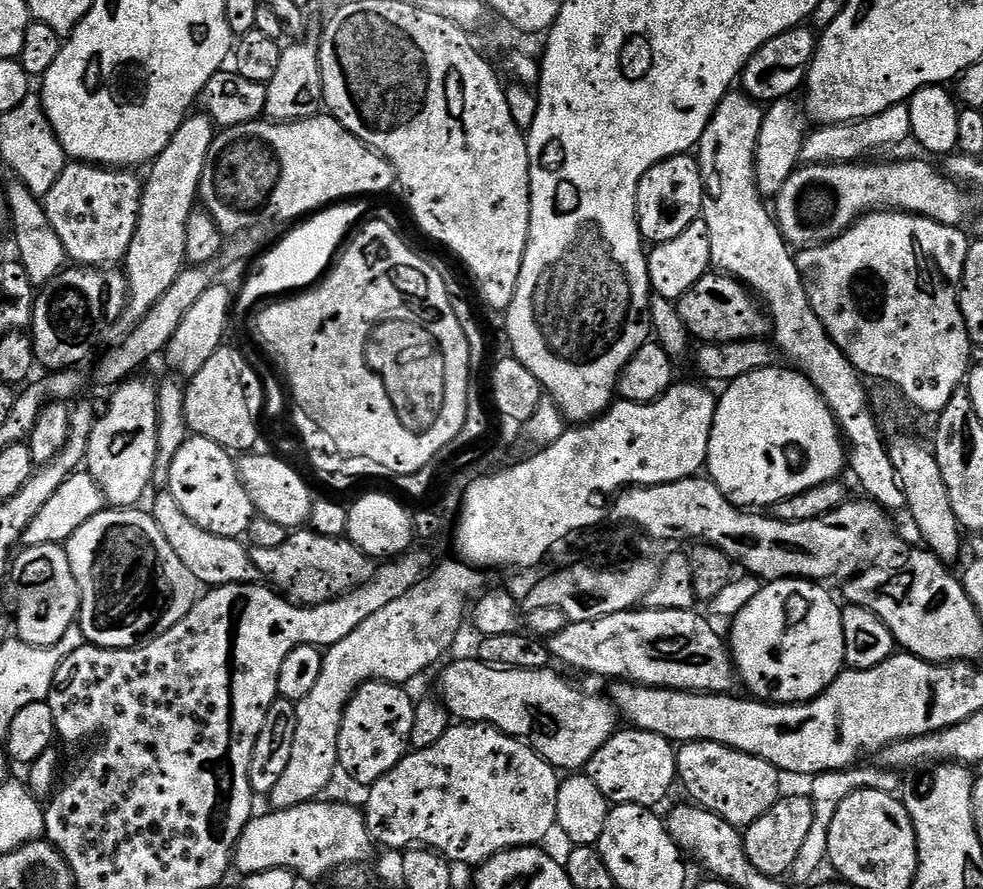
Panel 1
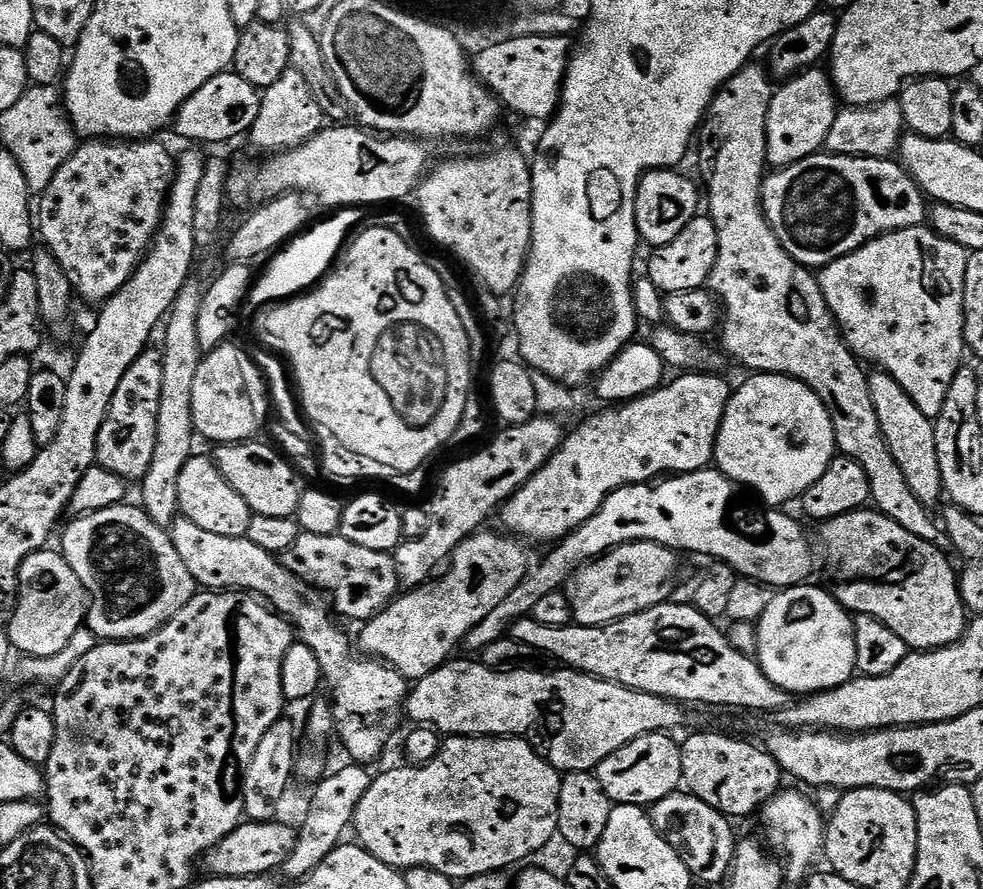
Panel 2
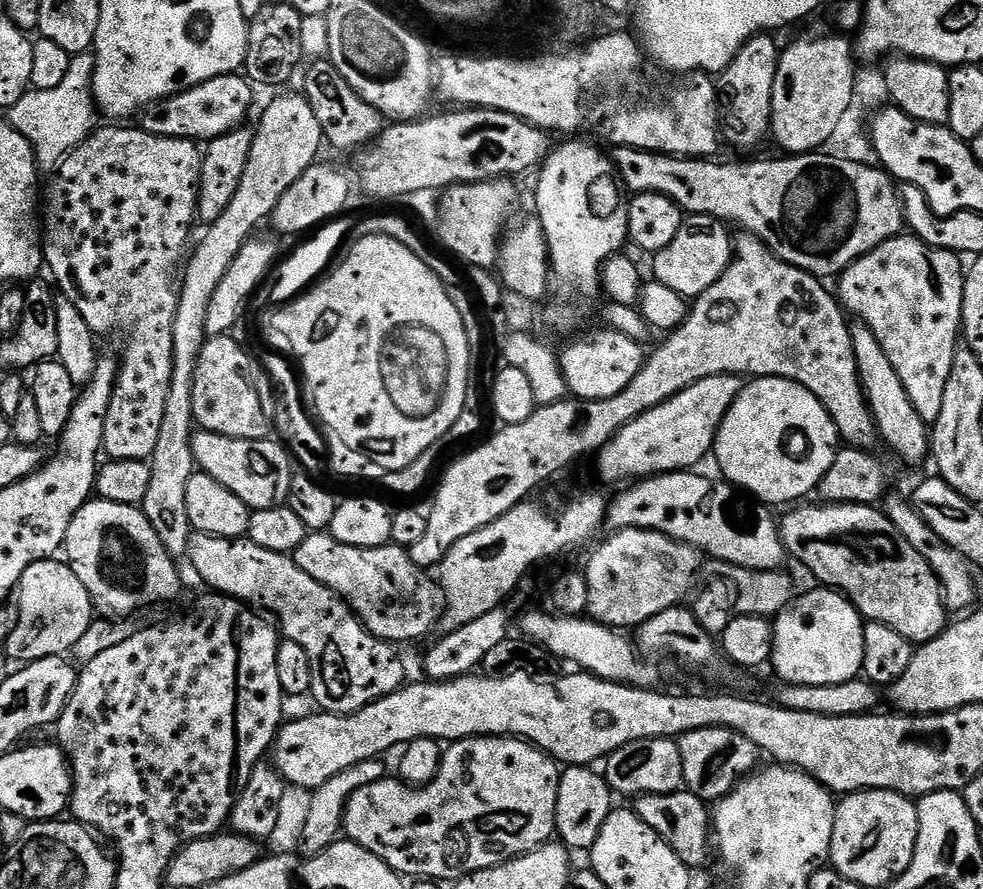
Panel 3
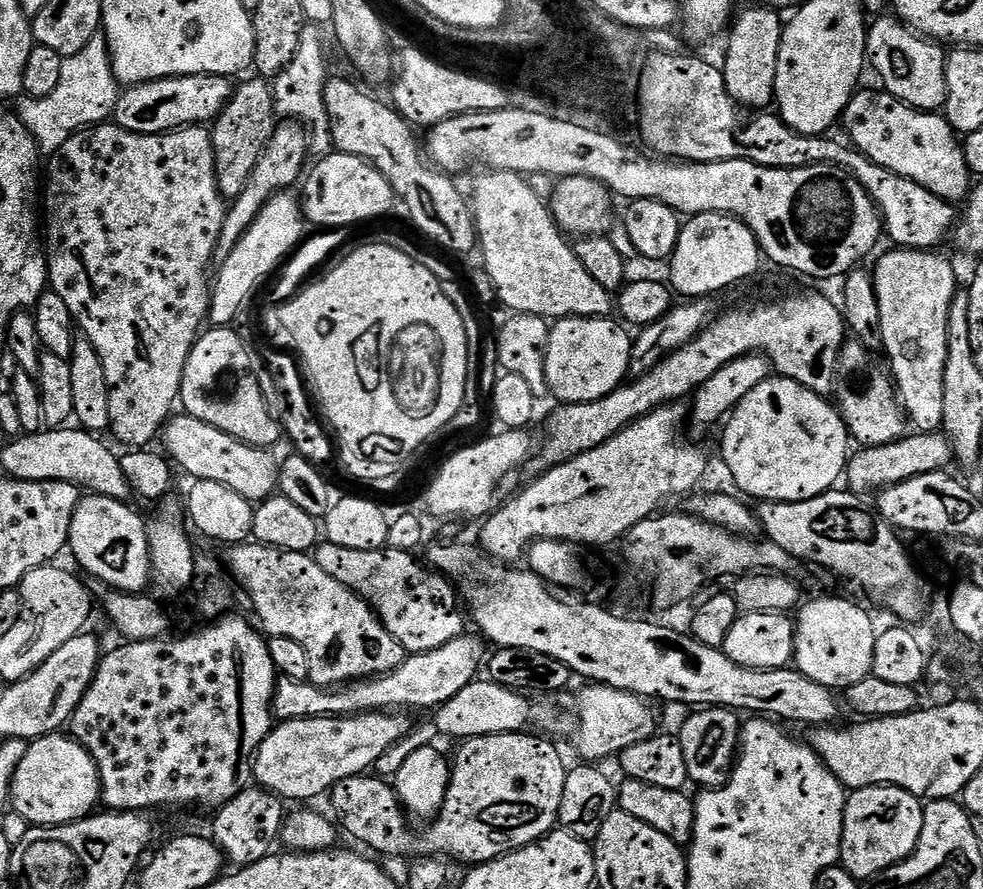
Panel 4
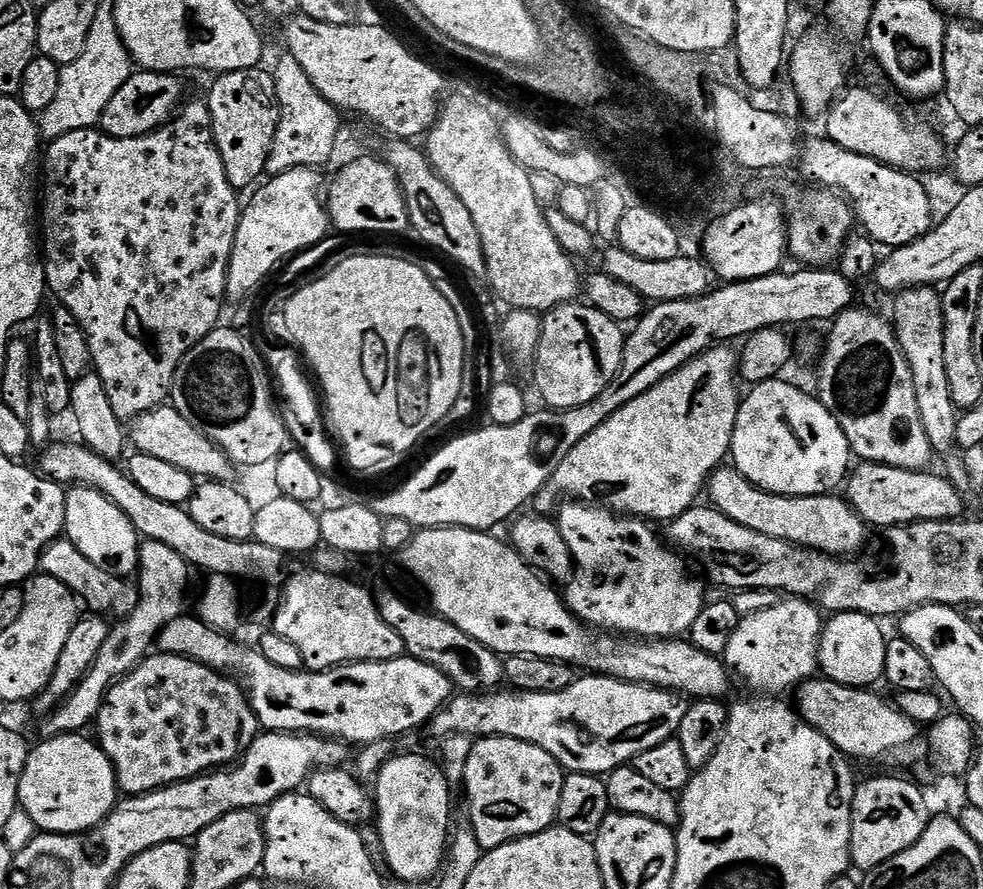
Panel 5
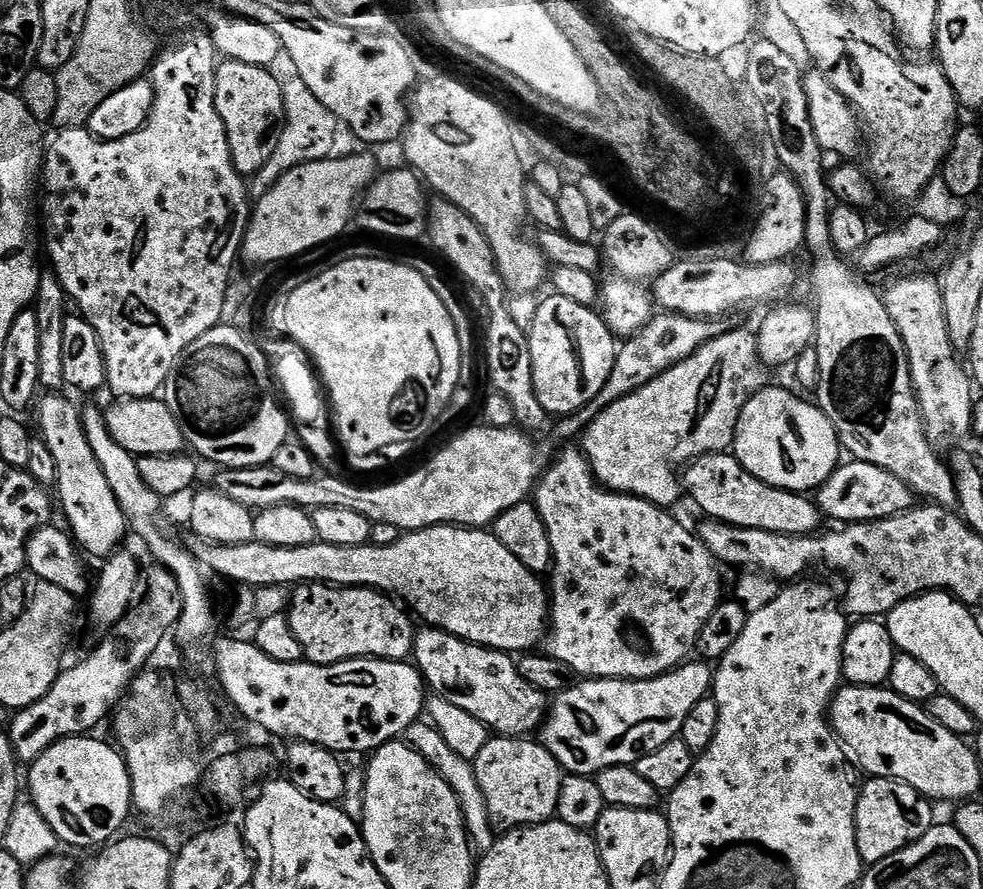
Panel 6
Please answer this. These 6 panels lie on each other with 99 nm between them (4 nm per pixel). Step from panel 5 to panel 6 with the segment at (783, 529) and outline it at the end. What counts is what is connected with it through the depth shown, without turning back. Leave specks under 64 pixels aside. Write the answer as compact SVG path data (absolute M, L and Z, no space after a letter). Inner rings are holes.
M709 454L692 461L682 472L682 484L705 517L736 528L766 530L791 536L806 536L817 531L822 513L807 495L787 492L763 484L750 474L732 454Z

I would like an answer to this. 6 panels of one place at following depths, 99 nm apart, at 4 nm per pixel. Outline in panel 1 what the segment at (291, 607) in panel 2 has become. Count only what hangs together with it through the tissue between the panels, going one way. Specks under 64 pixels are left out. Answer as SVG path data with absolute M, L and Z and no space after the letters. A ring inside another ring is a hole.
M160 490L160 493L154 496L151 497L153 500L150 515L154 522L158 522L158 530L162 530L166 542L170 542L170 550L174 550L182 566L186 566L186 570L194 574L197 585L214 589L221 588L224 584L251 584L257 579L258 573L252 561L252 553L243 539L222 538L218 534L202 530L202 526L190 522L190 518L182 514L178 502L174 502L174 494L167 490ZM369 682L352 695L352 700L344 711L342 730L338 730L338 768L341 773L345 772L350 779L357 780L358 783L364 784L363 786L371 786L390 770L394 770L402 757L408 755L417 705L408 690L399 684Z

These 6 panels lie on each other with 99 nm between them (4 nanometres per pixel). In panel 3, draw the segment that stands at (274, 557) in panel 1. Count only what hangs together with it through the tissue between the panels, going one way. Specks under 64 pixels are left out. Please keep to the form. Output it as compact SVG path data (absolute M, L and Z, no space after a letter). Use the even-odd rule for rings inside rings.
M331 531L309 532L304 544L294 554L296 563L303 566L322 586L336 593L353 612L356 619L379 640L386 640L393 646L412 644L420 640L432 627L438 624L438 608L436 600L426 585L420 584L421 569L412 561L409 549L399 548L397 544L387 543L377 548L363 548L362 546L346 546L346 542L338 542Z

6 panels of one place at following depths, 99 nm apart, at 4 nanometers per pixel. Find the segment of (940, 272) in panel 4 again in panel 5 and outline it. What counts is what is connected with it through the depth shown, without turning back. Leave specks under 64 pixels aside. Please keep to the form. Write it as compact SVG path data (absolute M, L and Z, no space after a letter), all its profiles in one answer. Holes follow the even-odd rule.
M935 287L905 288L895 297L896 320L894 327L896 337L902 346L902 354L910 366L910 374L914 384L914 398L918 400L918 414L922 414L922 430L926 430L926 438L930 438L933 453L957 451L956 421L958 409L950 398L950 382L946 382L946 357L942 355L942 338L944 337L944 319L942 318L941 293Z

